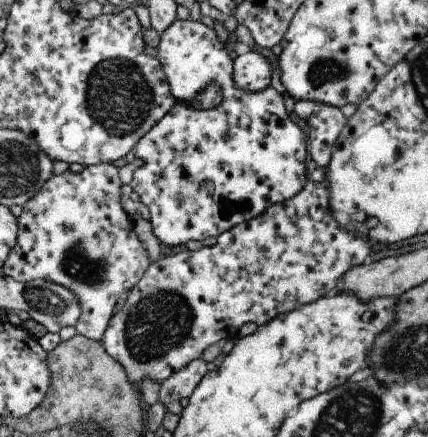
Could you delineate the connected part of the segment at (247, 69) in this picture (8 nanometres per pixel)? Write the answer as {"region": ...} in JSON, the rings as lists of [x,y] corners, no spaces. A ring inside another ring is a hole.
{"region":[[[247,52],[233,59],[234,85],[242,91],[258,92],[271,86],[272,67],[257,52]]]}

